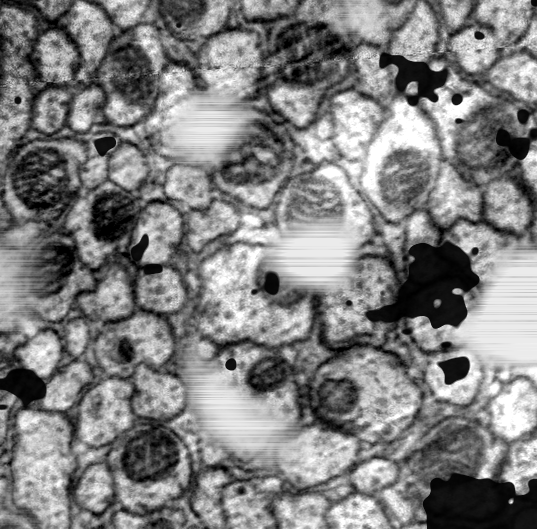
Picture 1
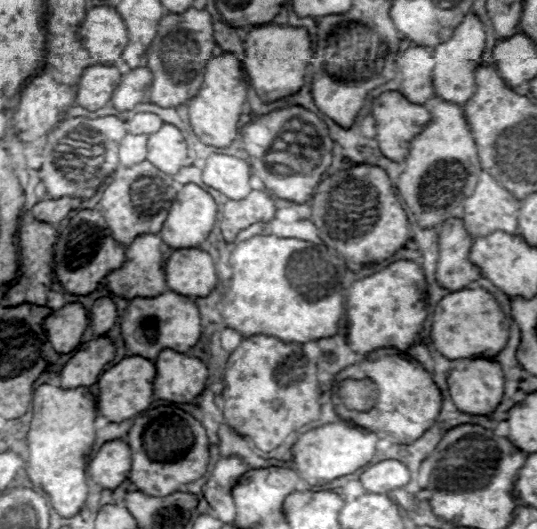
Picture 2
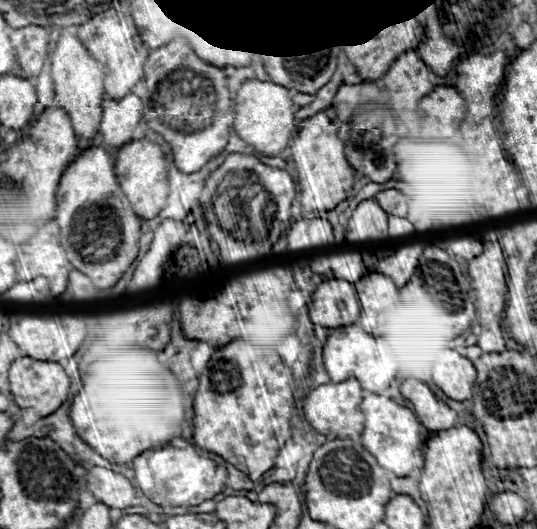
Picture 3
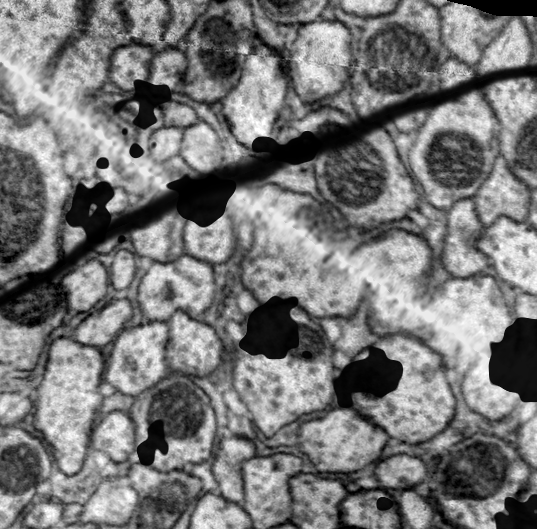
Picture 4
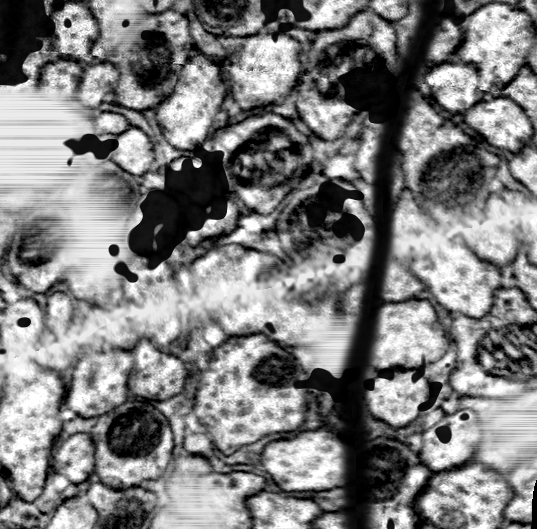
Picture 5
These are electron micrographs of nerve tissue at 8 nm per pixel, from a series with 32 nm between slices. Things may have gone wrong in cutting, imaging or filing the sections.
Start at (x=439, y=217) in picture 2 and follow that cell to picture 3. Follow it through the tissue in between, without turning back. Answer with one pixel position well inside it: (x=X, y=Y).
(x=96, y=226)

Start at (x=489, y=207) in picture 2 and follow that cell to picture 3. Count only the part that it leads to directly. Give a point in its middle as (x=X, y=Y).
(x=41, y=255)

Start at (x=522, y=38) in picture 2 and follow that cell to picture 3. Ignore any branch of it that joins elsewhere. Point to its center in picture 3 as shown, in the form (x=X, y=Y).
(x=11, y=100)

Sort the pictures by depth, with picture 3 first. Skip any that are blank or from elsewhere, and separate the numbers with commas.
3, 4, 5, 1, 2

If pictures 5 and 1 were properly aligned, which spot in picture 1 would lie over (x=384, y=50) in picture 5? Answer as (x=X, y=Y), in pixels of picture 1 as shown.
(x=336, y=27)

